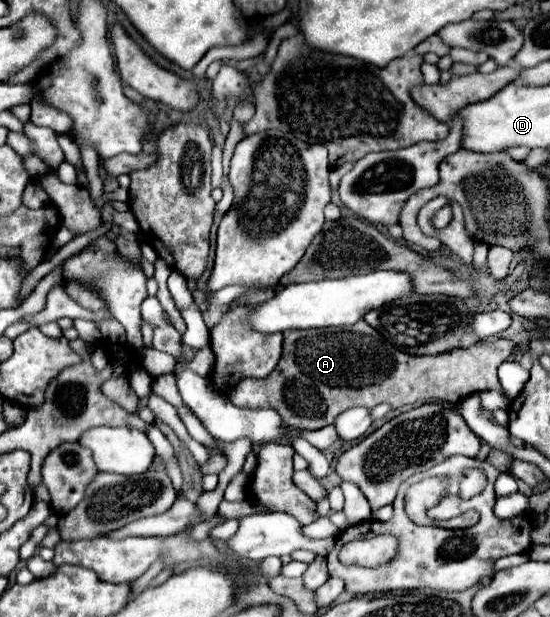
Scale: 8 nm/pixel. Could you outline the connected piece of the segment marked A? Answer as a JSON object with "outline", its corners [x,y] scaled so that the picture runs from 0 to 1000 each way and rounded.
{"outline":[[[665,519],[625,532],[520,535],[516,571],[495,606],[469,616],[440,613],[418,632],[418,648],[447,661],[495,661],[527,690],[582,697],[644,658],[680,661],[695,652],[716,661],[756,652],[829,655],[862,635],[895,629],[913,635],[902,596],[935,564],[938,554],[927,548],[895,548],[796,577],[745,577],[676,548],[676,528]]]}

